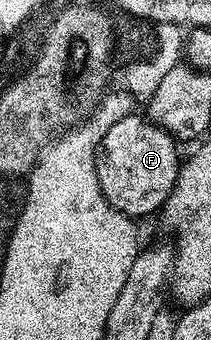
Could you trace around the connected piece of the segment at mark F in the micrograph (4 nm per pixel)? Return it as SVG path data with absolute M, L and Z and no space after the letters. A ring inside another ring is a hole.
M140 113L128 114L123 120L111 124L107 128L107 136L97 147L97 175L99 176L99 188L103 196L119 212L129 215L134 220L141 220L144 214L153 214L164 207L169 198L169 193L177 183L177 173L181 171L182 155L177 155L179 143L176 138L171 137L163 128L150 122L148 117L139 116Z

